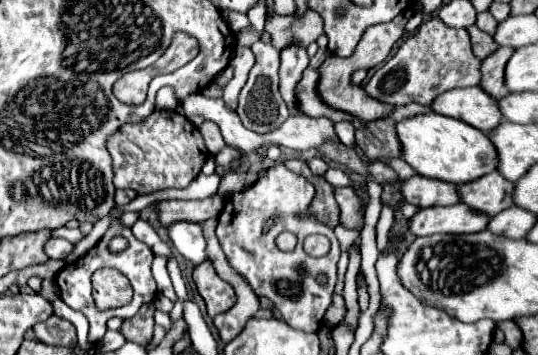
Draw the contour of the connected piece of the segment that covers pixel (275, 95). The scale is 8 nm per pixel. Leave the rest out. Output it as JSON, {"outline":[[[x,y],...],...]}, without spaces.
{"outline":[[[254,42],[252,52],[256,56],[256,66],[250,70],[248,82],[240,92],[240,106],[238,106],[238,116],[242,118],[242,122],[254,130],[254,132],[269,132],[279,126],[282,126],[288,116],[290,110],[286,106],[286,102],[280,96],[278,90],[278,68],[280,68],[280,52],[272,46],[272,44],[264,44],[264,42]]]}

